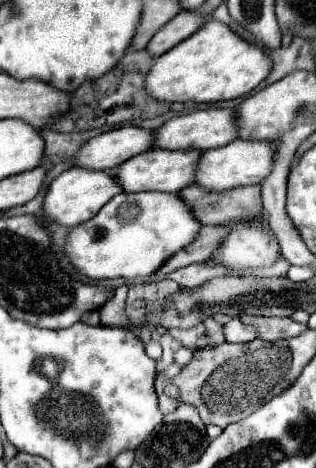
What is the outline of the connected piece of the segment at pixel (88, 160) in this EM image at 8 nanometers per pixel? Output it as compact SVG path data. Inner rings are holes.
M124 126L92 138L80 148L76 166L112 170L136 154L154 148L154 130Z

